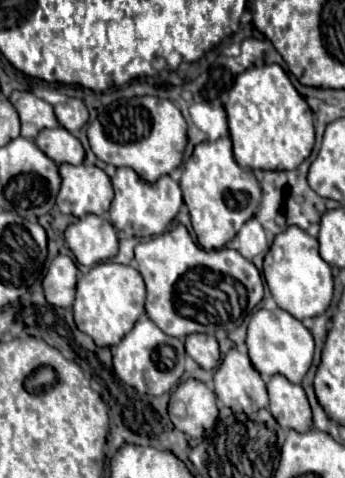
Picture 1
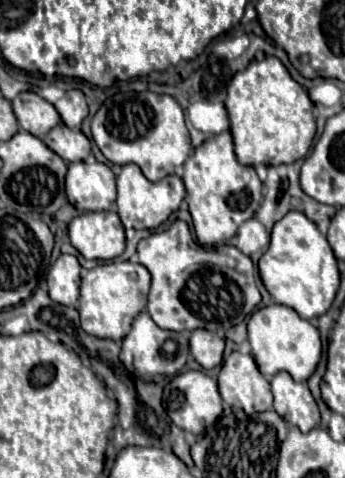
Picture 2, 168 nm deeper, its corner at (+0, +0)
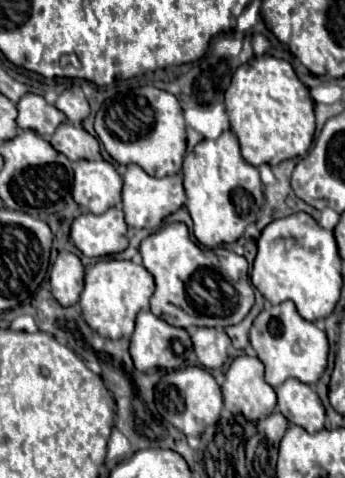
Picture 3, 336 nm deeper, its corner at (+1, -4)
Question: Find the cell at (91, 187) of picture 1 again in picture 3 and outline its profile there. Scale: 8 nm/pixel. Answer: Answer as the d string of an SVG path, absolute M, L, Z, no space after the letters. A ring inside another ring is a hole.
M79 160L75 164L73 198L85 210L101 214L121 204L121 176L107 160Z

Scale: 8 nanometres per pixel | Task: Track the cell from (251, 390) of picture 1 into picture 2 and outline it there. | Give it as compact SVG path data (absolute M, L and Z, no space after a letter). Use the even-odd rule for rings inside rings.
M232 352L218 374L218 390L224 402L242 408L248 416L272 408L268 380L260 374L250 354Z

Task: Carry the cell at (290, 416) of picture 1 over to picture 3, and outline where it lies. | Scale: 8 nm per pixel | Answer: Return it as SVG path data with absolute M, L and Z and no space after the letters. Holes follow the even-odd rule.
M287 380L277 388L277 400L281 414L309 434L325 428L325 406L317 392L299 380Z

